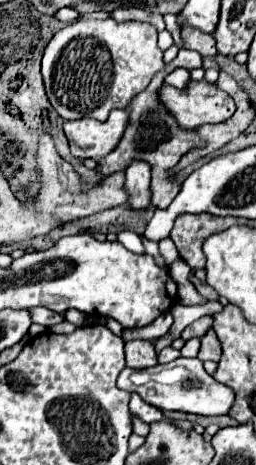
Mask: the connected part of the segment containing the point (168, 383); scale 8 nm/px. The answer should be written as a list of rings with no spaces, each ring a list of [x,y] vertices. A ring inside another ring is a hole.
[[[178,358],[170,364],[158,364],[154,368],[146,368],[140,372],[132,368],[124,368],[118,376],[118,388],[140,394],[140,398],[146,404],[152,404],[162,412],[176,410],[176,412],[188,412],[188,414],[200,414],[200,416],[218,416],[218,414],[228,414],[228,408],[234,402],[234,392],[228,386],[216,382],[202,368],[202,362],[198,358]],[[134,374],[144,376],[138,386],[130,382],[130,376]]]

